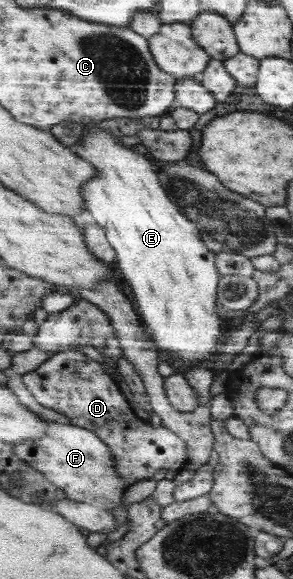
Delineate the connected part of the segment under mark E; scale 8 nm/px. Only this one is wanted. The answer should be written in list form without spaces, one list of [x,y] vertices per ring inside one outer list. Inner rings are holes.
[[[93,128],[93,130],[85,130],[85,136],[79,140],[81,144],[81,152],[79,156],[83,156],[85,160],[91,160],[91,164],[98,169],[99,174],[94,179],[87,180],[87,184],[82,188],[83,196],[86,200],[86,210],[95,218],[95,222],[105,230],[105,237],[110,243],[110,246],[115,251],[115,262],[119,264],[119,271],[131,286],[137,304],[139,306],[138,312],[142,316],[142,322],[145,326],[146,332],[149,334],[150,340],[155,343],[154,346],[158,349],[163,360],[170,361],[173,366],[177,366],[179,371],[183,372],[187,367],[195,366],[195,364],[209,362],[211,356],[217,354],[217,346],[219,345],[219,338],[221,338],[221,324],[223,319],[217,314],[217,299],[218,299],[218,282],[221,274],[218,272],[217,264],[215,263],[215,254],[209,252],[209,246],[202,240],[200,231],[197,225],[180,212],[178,205],[175,204],[171,197],[166,192],[164,186],[159,186],[157,182],[157,174],[151,170],[151,164],[143,158],[143,154],[136,152],[133,147],[123,146],[119,142],[119,137],[113,136],[111,132]]]

